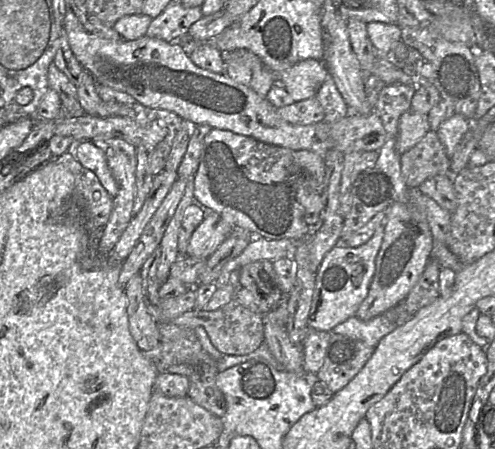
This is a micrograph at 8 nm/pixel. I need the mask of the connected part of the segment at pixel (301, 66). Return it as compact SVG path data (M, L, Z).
M303 60L289 69L274 73L275 85L283 86L295 102L312 98L328 78L329 71L322 61Z

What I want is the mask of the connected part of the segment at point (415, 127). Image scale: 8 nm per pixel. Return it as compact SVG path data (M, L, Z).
M412 109L403 113L399 119L398 132L395 136L395 148L402 154L414 147L431 130L429 118Z

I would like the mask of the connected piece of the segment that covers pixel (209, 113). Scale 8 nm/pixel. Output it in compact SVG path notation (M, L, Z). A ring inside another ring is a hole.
M69 7L63 17L62 27L66 33L70 48L83 70L88 72L96 85L105 85L131 95L146 107L164 109L177 114L182 120L189 120L199 125L228 130L236 134L254 138L263 143L283 146L291 150L307 150L323 156L330 149L337 149L342 154L355 151L379 151L391 138L383 127L376 113L346 115L335 123L318 122L310 125L294 125L285 121L265 96L259 95L252 88L238 83L227 74L210 72L196 66L178 43L148 37L146 35L135 41L106 39L86 30Z

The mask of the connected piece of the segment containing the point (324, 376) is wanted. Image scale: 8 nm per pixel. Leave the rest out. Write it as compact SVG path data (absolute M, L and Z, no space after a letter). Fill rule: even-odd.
M331 332L323 365L314 374L313 378L324 382L331 391L336 393L343 389L359 373L371 358L374 349L375 347L368 346L361 340Z

